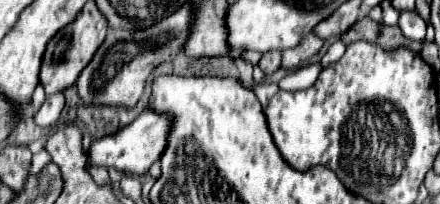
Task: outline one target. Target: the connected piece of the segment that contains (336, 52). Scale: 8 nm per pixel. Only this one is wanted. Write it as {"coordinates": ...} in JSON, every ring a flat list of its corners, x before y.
{"coordinates":[[340,39,334,42,321,59,322,67,326,68,330,66,330,64,337,62,343,56,345,51,346,45]]}

